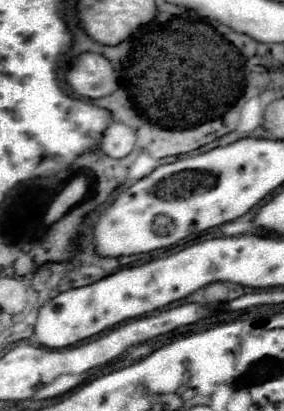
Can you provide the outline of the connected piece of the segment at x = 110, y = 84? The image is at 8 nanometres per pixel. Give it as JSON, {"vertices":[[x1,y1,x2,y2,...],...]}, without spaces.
{"vertices":[[81,54,73,60,73,68,67,72,67,82,83,98,109,96,119,88,117,72,113,64,101,54]]}

